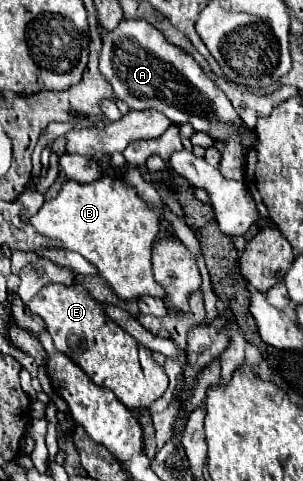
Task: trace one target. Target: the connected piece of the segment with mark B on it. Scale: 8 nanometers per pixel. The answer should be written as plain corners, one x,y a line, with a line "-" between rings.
101,177
95,183
67,181
59,195
45,201
37,215
31,217
31,225
41,235
63,241
65,249
77,251
91,261
121,299
143,295
165,299
167,291
159,287
151,271
151,249
159,233
161,217
161,207
143,201
131,183
119,177

